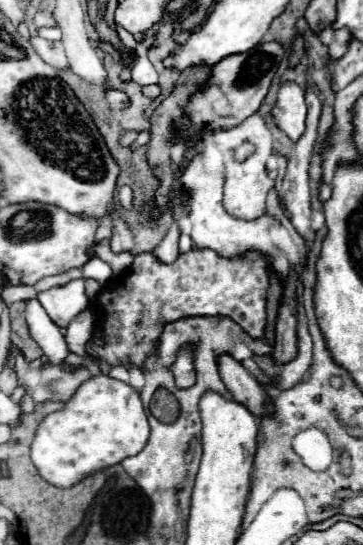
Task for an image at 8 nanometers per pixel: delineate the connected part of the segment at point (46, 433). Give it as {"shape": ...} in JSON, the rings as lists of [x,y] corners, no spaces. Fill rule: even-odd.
{"shape":[[[109,375],[87,379],[65,401],[61,411],[49,413],[31,443],[31,461],[39,475],[55,487],[73,487],[81,479],[137,455],[149,439],[149,423],[139,393]]]}

